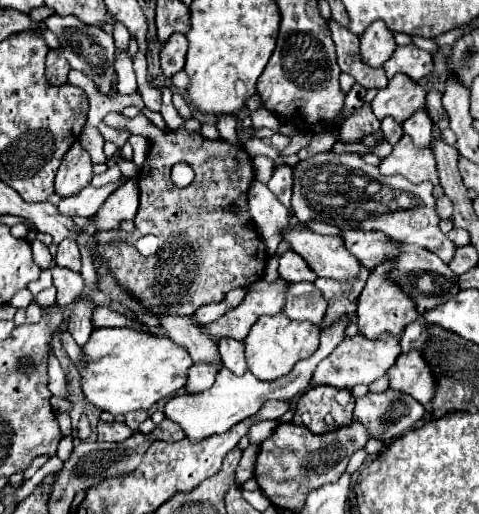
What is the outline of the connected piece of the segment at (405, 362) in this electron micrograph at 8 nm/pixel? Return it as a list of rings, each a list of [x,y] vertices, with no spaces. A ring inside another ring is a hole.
[[[420,351],[402,353],[398,361],[390,367],[390,389],[412,395],[422,405],[428,405],[434,397],[436,383],[434,373],[430,371],[426,359],[422,359]]]

